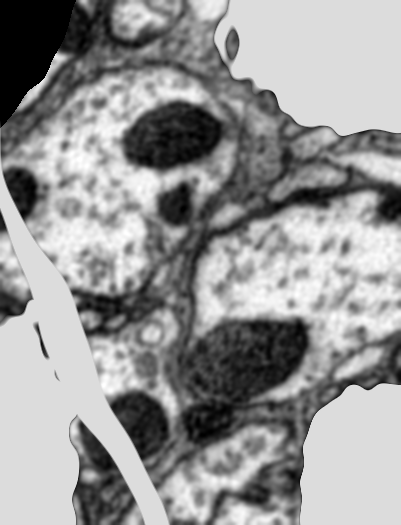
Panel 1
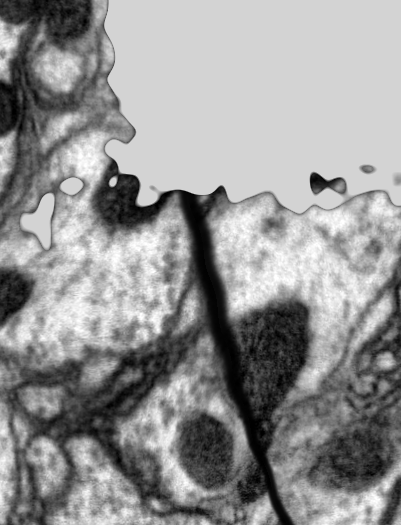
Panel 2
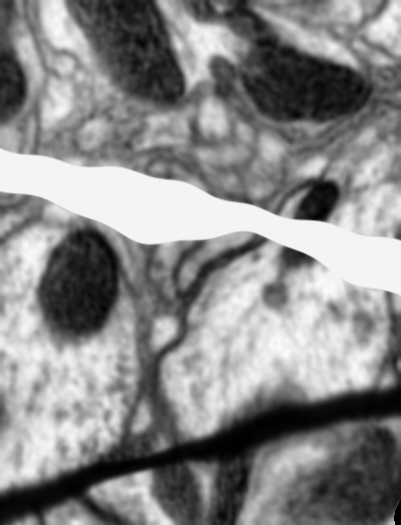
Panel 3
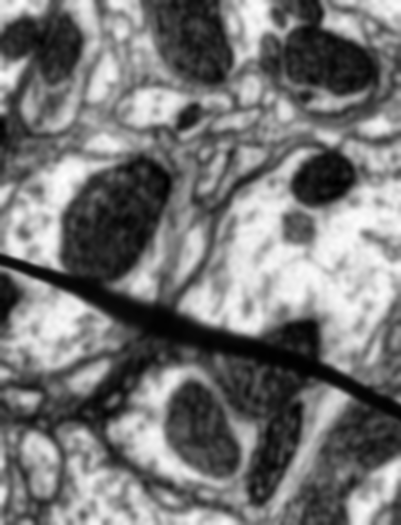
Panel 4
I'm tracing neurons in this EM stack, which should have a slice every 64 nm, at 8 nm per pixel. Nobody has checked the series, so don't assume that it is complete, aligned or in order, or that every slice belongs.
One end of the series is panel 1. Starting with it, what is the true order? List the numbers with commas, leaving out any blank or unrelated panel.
1, 2, 3, 4

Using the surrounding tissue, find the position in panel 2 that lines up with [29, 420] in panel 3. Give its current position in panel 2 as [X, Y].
[58, 301]

